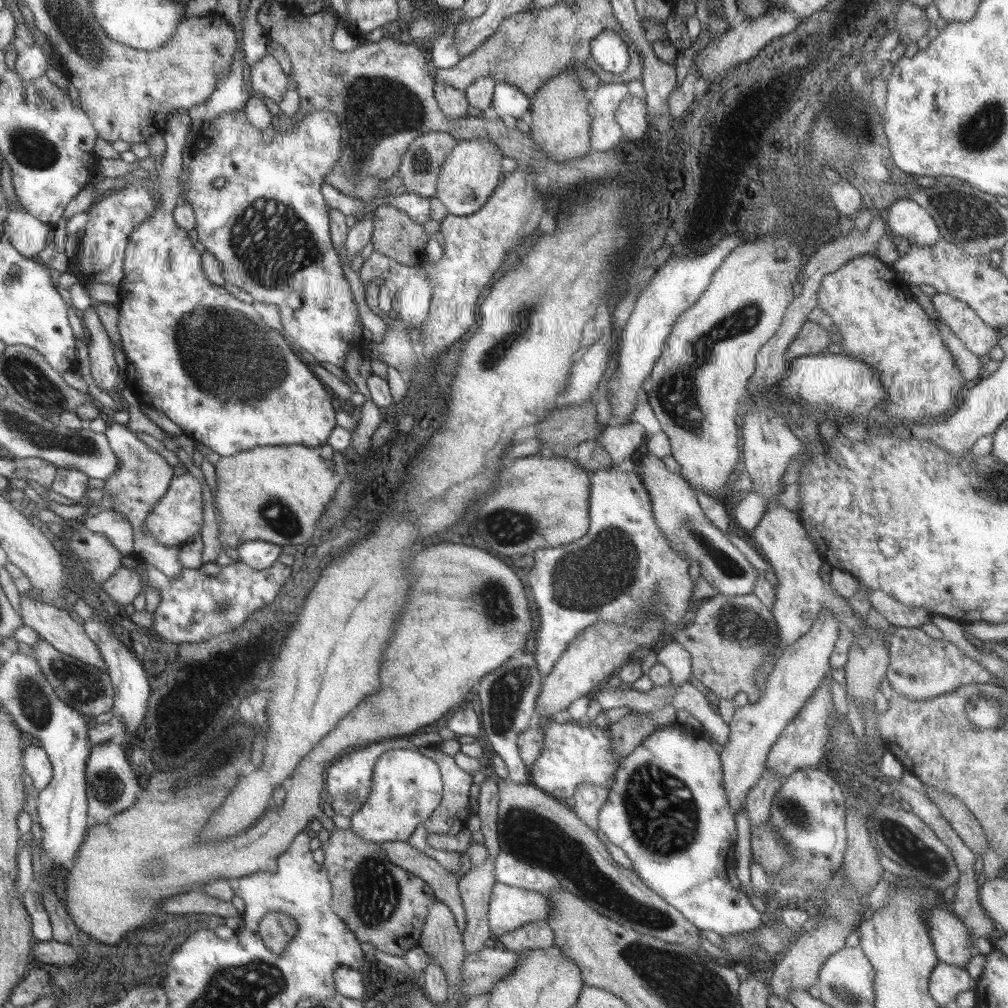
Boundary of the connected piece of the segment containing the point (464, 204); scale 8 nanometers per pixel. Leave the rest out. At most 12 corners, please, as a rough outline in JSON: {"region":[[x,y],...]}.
{"region":[[461,140],[437,172],[435,196],[473,216],[495,194],[501,150]]}

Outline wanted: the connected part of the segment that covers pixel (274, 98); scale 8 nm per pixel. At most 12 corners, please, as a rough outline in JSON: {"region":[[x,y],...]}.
{"region":[[267,54],[249,66],[251,96],[281,102],[287,74]]}

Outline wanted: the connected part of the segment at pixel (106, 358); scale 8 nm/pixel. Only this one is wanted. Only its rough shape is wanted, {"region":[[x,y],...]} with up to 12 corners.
{"region":[[91,304],[81,314],[95,388],[125,388],[111,338]]}

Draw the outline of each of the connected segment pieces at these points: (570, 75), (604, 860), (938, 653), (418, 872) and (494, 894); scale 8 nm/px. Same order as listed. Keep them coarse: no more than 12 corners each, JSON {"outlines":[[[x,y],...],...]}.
{"outlines":[[[565,70],[529,100],[531,138],[551,160],[589,152],[591,106]],[[497,780],[499,852],[641,936],[701,950],[699,930],[569,802]],[[895,628],[887,682],[929,700],[999,684],[983,664],[921,628]],[[381,842],[385,858],[427,882],[461,932],[467,920],[457,888],[435,860],[407,842]],[[499,882],[491,888],[493,938],[545,922],[549,902]]]}

